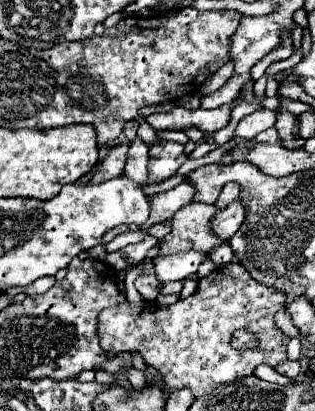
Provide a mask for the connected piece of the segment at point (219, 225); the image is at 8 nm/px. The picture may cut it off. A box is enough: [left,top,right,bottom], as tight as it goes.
[214,198,246,240]

